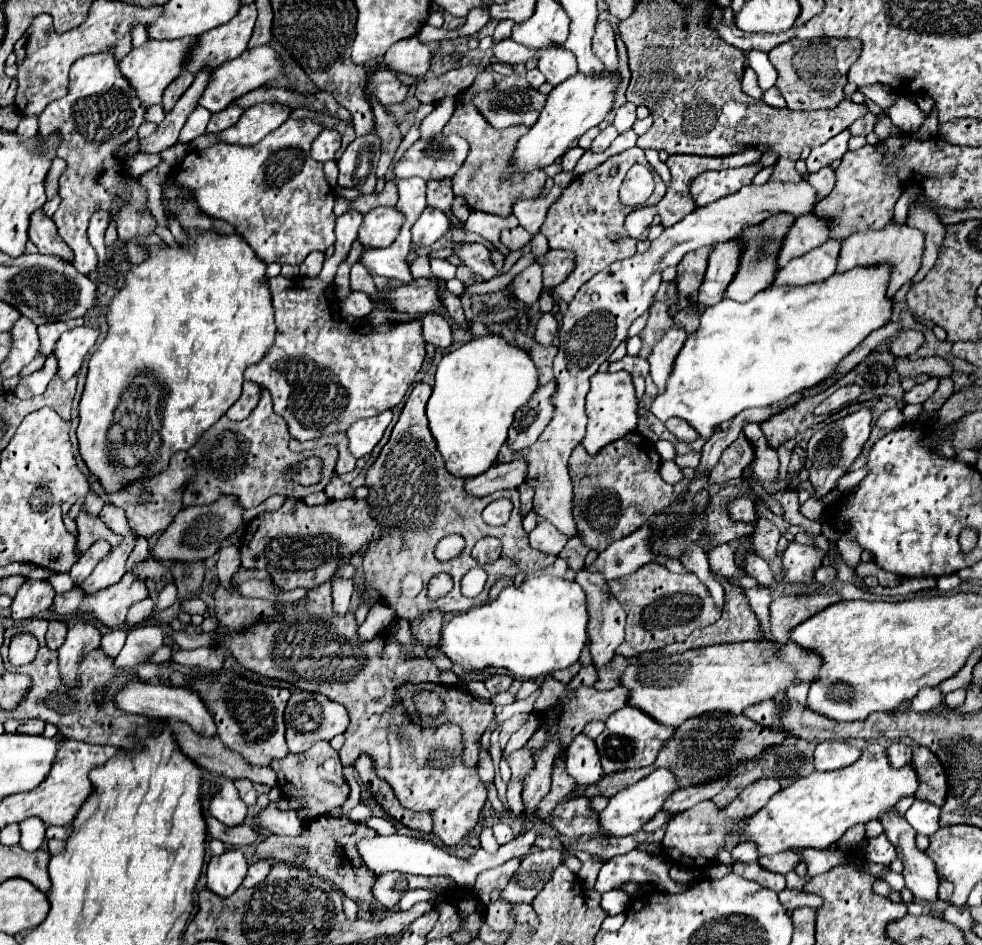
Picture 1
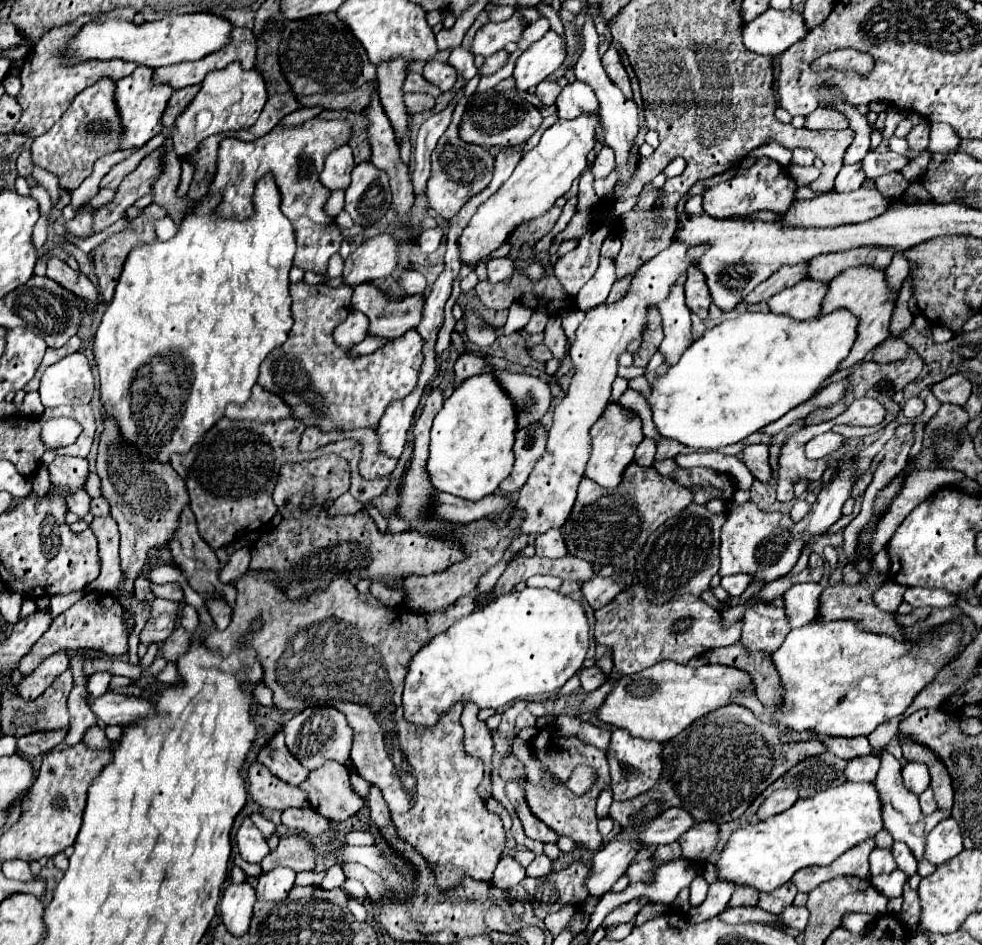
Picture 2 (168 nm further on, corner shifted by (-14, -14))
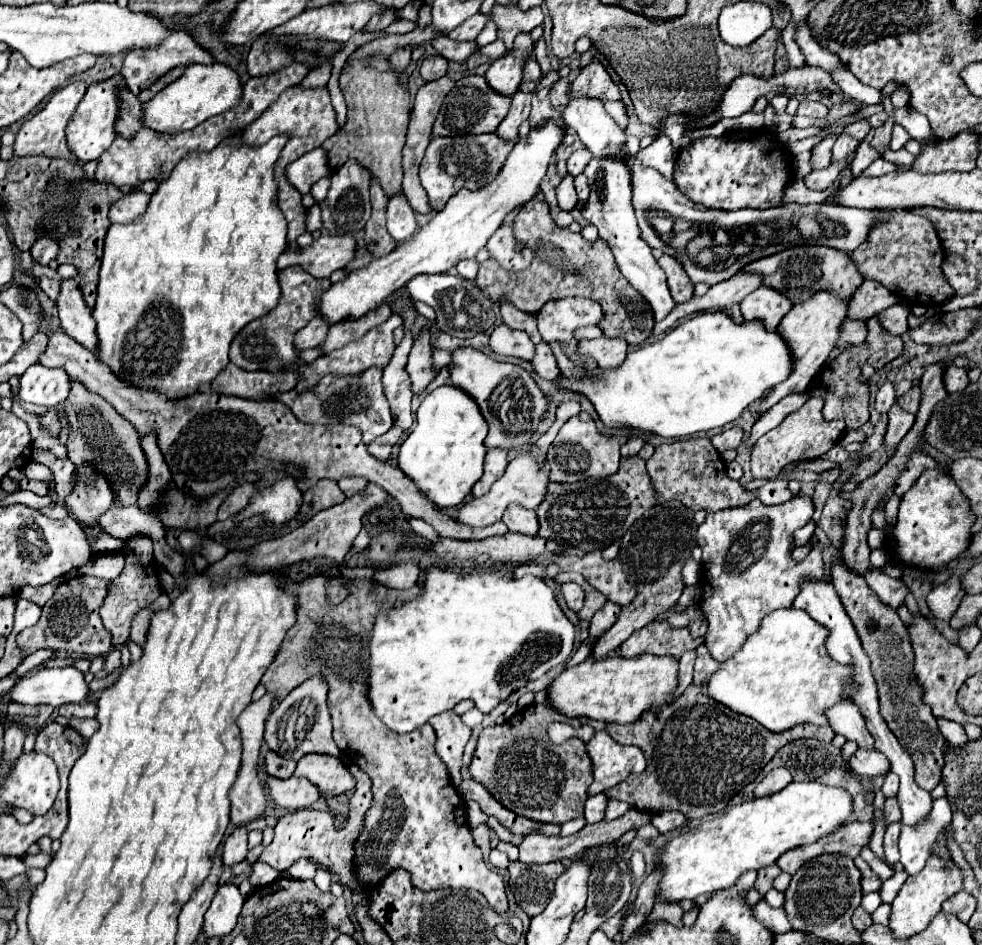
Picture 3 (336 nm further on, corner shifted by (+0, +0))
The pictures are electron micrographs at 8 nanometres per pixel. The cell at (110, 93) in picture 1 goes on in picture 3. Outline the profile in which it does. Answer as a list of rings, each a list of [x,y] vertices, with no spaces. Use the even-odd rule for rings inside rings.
[[[81,80],[71,82],[65,88],[59,88],[39,114],[35,114],[31,120],[25,120],[23,126],[19,128],[15,144],[13,144],[15,156],[37,156],[37,154],[41,154],[41,156],[49,156],[49,158],[75,160],[67,148],[67,142],[65,142],[65,124],[69,122],[69,116],[75,112],[77,104],[81,102],[85,90],[87,90],[85,82],[81,82]]]

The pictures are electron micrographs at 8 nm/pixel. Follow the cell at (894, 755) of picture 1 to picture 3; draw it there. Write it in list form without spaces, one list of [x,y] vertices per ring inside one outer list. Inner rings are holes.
[[[889,772],[889,776],[885,776],[885,782],[881,786],[881,790],[885,792],[885,796],[897,796],[897,790],[899,790],[899,780],[897,780],[897,774],[895,772]]]

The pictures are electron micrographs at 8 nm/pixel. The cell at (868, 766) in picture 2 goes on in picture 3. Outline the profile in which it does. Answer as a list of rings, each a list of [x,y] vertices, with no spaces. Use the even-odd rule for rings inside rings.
[[[859,748],[851,758],[851,768],[853,772],[865,776],[885,776],[891,770],[891,762],[887,760],[885,754],[881,754],[875,748],[871,750]]]

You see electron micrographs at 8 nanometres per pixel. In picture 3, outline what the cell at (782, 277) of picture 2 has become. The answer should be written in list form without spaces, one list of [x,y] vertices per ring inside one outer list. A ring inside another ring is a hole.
[[[735,274],[731,280],[717,282],[709,288],[707,294],[703,296],[693,296],[685,304],[677,304],[669,316],[661,322],[655,324],[653,336],[659,336],[667,332],[677,320],[693,314],[693,312],[705,312],[705,310],[723,310],[739,304],[749,292],[753,292],[761,284],[761,276],[745,276],[745,274]]]

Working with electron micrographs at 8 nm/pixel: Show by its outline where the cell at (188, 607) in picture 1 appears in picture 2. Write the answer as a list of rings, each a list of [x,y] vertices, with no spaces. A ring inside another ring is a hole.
[[[189,604],[183,608],[181,626],[183,626],[185,630],[189,630],[189,632],[195,632],[197,626],[199,626],[199,614],[197,614],[197,610],[195,610],[193,606],[189,606]]]

